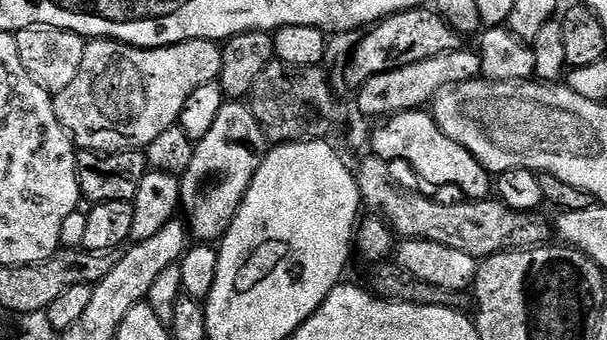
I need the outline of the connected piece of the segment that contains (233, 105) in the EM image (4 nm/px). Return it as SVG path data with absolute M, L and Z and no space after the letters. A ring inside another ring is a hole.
M242 101L223 102L220 109L220 117L216 117L216 122L204 137L197 140L192 153L192 165L182 172L181 180L181 206L180 211L184 216L184 222L189 234L194 235L198 241L218 241L226 234L227 229L232 225L244 197L248 193L248 185L260 169L262 158L266 156L268 150L268 140L265 131L262 130L260 121L250 112L249 106Z

